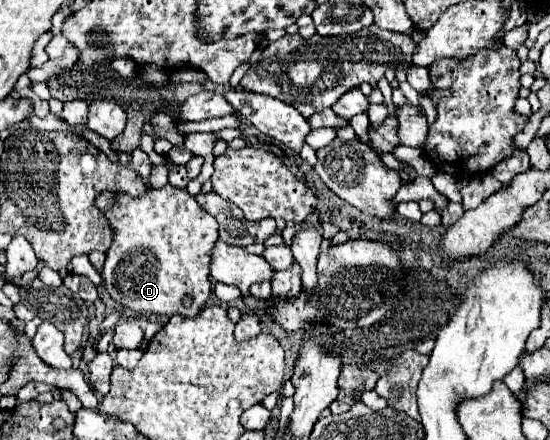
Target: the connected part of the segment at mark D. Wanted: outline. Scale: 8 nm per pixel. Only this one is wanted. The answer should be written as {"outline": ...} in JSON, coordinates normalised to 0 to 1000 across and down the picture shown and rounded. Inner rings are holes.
{"outline":[[[302,418],[291,432],[273,427],[258,450],[236,450],[229,441],[215,441],[215,464],[189,482],[200,495],[200,509],[211,527],[211,541],[193,573],[193,595],[185,609],[185,632],[196,668],[204,682],[251,718],[302,718],[313,723],[316,714],[353,723],[371,700],[378,677],[385,673],[385,636],[382,636],[382,595],[385,595],[385,568],[396,550],[396,509],[393,495],[382,491],[371,473],[360,468],[360,459],[338,436],[324,432],[309,418]],[[345,668],[353,677],[353,691],[345,700],[335,700],[327,691],[327,677]]]}

